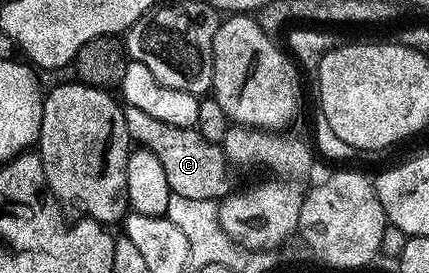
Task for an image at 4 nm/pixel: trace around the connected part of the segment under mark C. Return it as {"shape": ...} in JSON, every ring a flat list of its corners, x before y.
{"shape":[[125,105,124,115,129,139,143,149,154,152,154,156,162,160,166,184,170,184,173,194,186,196,186,200,220,200,229,193,230,163,217,143,206,140,193,127,154,120,154,116,150,116,150,112,142,112,142,108]]}

